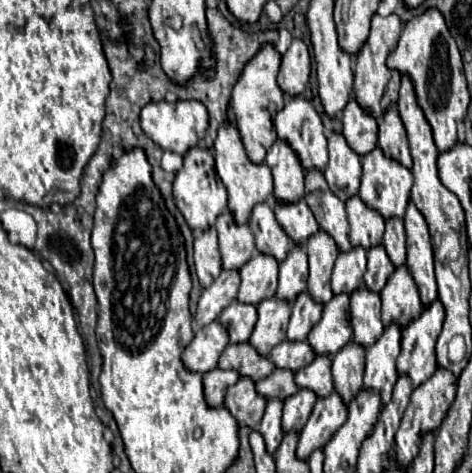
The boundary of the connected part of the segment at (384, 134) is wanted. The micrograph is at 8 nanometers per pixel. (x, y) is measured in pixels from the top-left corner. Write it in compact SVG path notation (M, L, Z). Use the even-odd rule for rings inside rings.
M391 105L385 109L381 123L379 123L379 145L389 155L391 159L397 159L405 167L411 169L411 155L409 155L409 145L407 145L407 135L405 127L399 117L397 105Z

